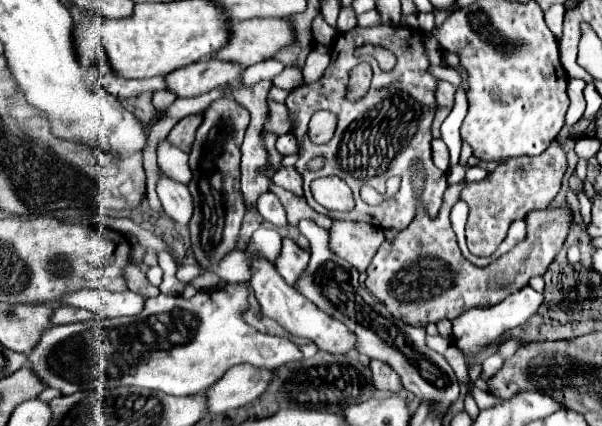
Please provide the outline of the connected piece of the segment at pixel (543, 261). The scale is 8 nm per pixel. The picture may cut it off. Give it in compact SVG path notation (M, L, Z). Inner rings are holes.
M464 182L450 186L444 192L436 218L432 218L424 207L418 208L414 222L402 230L392 244L384 242L372 258L366 288L378 300L382 300L392 316L400 318L402 322L426 326L428 322L440 322L444 318L452 320L472 306L498 304L508 294L526 286L532 276L542 276L570 234L574 222L570 208L546 208L530 212L530 216L526 216L526 240L520 242L510 254L504 254L492 264L478 268L462 256L448 220L452 206L458 202L462 186Z

